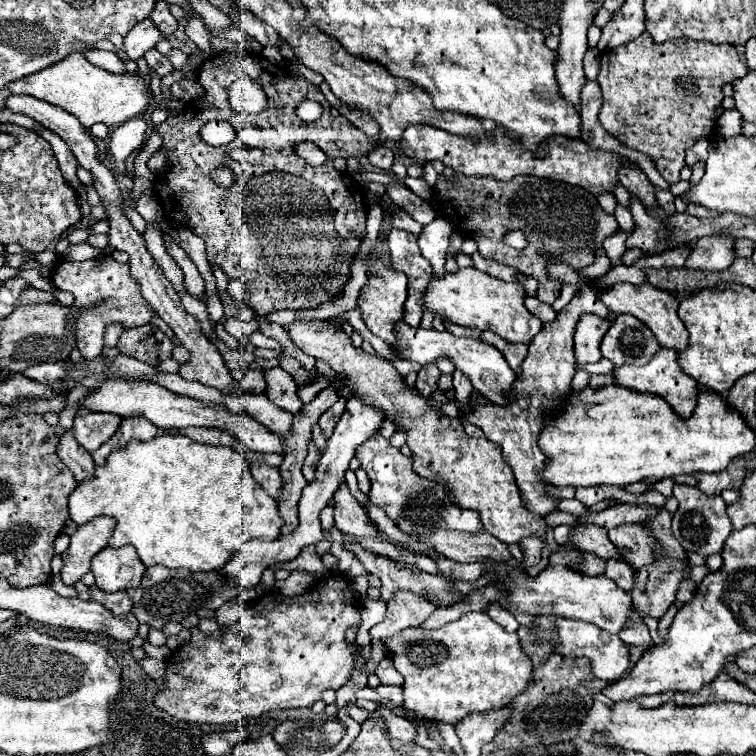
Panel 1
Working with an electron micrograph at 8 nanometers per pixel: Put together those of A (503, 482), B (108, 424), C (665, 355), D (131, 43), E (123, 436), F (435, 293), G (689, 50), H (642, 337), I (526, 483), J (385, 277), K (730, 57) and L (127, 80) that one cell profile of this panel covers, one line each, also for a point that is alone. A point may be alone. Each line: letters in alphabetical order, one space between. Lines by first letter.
A
B
C
D
E
F
G K
H
I
J
L

